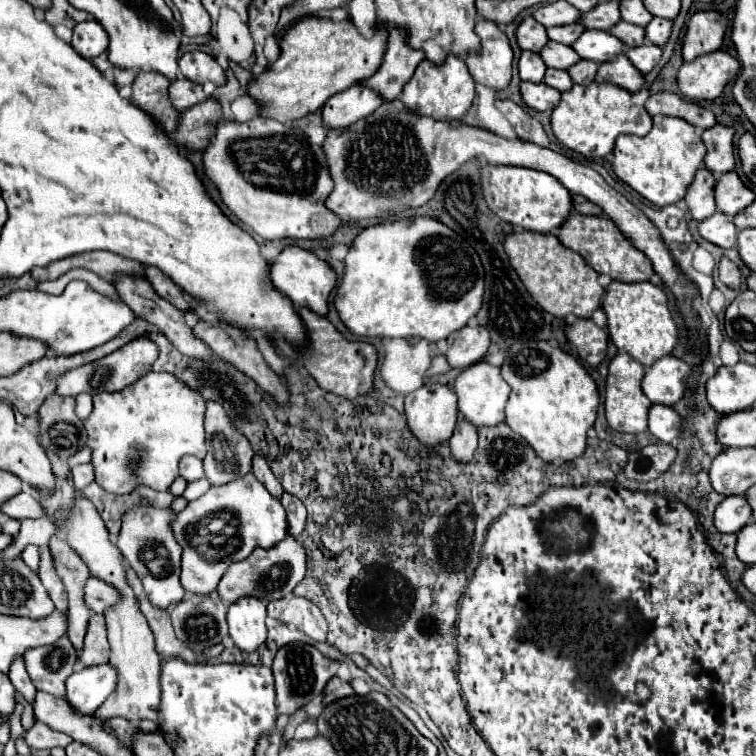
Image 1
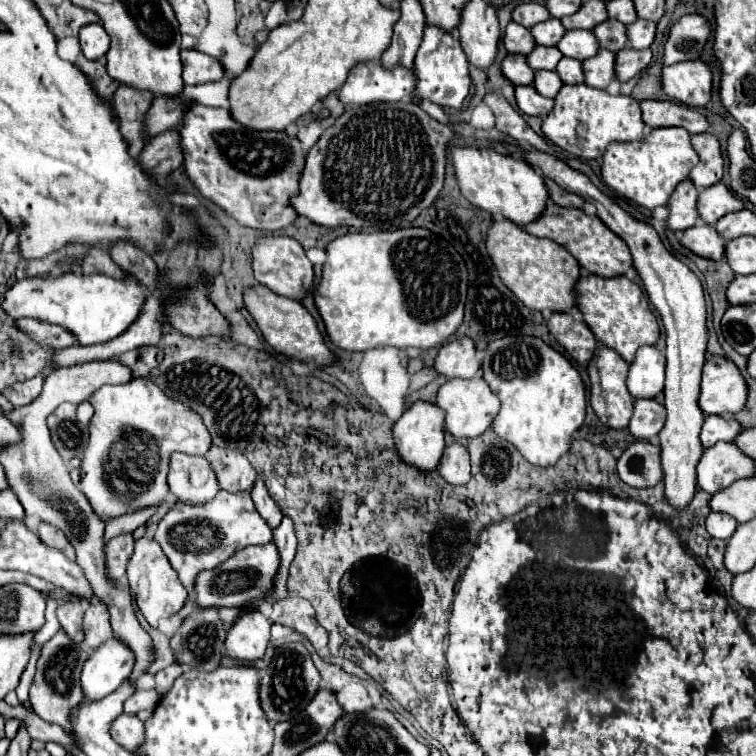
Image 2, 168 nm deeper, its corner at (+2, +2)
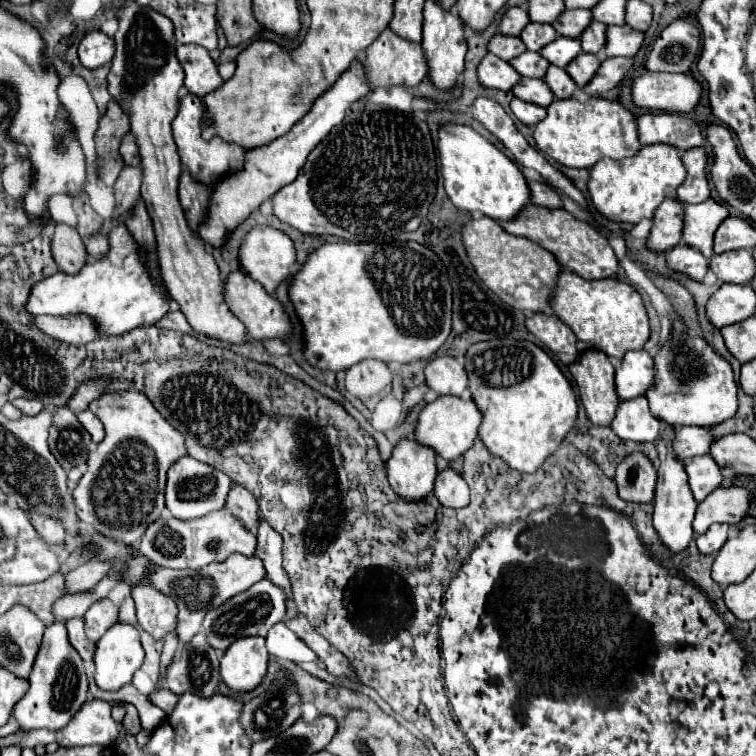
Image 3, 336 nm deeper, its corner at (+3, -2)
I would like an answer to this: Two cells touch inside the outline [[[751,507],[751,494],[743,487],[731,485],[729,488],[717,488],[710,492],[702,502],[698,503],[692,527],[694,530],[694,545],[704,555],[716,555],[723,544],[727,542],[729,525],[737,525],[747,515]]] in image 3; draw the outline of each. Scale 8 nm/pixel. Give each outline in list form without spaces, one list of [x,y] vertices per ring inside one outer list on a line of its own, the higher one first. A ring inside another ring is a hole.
[[[743,487],[717,488],[698,503],[692,527],[694,535],[705,533],[715,523],[737,525],[751,507],[751,494]]]
[[[715,523],[705,533],[696,535],[693,543],[697,550],[704,555],[716,555],[723,544],[727,542],[729,527],[728,524]]]

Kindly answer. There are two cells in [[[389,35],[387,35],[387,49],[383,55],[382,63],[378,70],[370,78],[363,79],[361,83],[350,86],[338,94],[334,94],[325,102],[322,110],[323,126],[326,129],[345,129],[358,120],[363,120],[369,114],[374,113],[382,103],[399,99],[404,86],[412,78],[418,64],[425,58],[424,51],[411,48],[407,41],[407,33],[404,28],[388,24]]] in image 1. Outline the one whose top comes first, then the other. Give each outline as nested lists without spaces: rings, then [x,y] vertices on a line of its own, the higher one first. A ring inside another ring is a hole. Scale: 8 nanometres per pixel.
[[[388,24],[388,29],[387,49],[382,63],[374,75],[361,81],[361,84],[380,94],[385,103],[399,99],[404,86],[425,58],[424,51],[410,47],[404,28]]]
[[[355,84],[325,102],[322,110],[323,126],[326,129],[345,129],[358,120],[363,120],[385,103],[380,94],[364,86]]]

